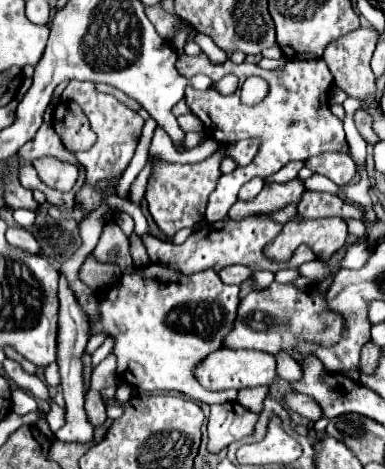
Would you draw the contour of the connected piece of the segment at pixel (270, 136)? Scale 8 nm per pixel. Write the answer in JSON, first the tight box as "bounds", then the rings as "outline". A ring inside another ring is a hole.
{"bounds":[176,55,348,223],"outline":[[[182,55],[176,63],[176,69],[182,77],[192,79],[194,75],[202,73],[208,75],[210,79],[218,81],[228,73],[234,73],[240,81],[244,81],[250,75],[264,77],[270,83],[270,95],[264,99],[264,103],[256,107],[246,107],[240,103],[240,91],[236,91],[230,97],[220,95],[216,89],[208,91],[196,91],[190,85],[186,87],[186,97],[188,97],[188,107],[192,113],[204,123],[204,131],[218,143],[236,143],[240,139],[250,139],[258,137],[262,141],[260,151],[256,153],[254,161],[246,167],[238,167],[230,175],[222,175],[218,181],[218,187],[212,191],[208,207],[206,207],[206,221],[214,223],[226,217],[228,209],[236,203],[238,191],[244,183],[248,183],[252,177],[262,177],[266,179],[268,175],[276,173],[290,161],[306,161],[314,155],[320,155],[324,151],[334,151],[334,153],[348,153],[348,141],[342,129],[342,121],[330,111],[328,105],[328,95],[332,87],[332,73],[324,65],[322,59],[312,59],[312,61],[288,61],[282,69],[274,71],[264,71],[258,65],[250,63],[240,63],[234,65],[230,59],[224,65],[212,65],[206,55],[198,57],[188,57]]]}

